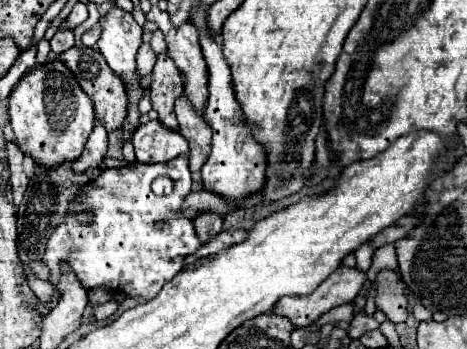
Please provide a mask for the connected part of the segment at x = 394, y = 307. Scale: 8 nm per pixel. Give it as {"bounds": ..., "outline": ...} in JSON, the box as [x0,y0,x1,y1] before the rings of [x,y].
{"bounds":[377,270,407,322],"outline":[[[381,270],[377,274],[377,308],[385,312],[391,322],[407,320],[407,298],[399,282],[397,270]]]}

